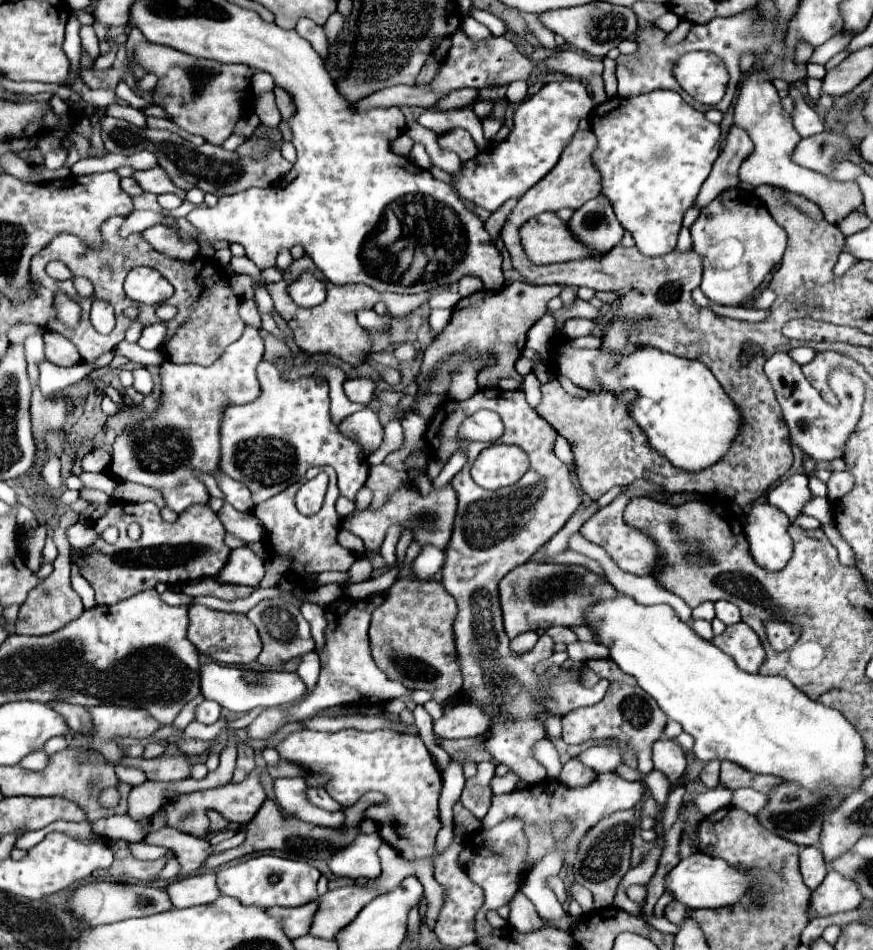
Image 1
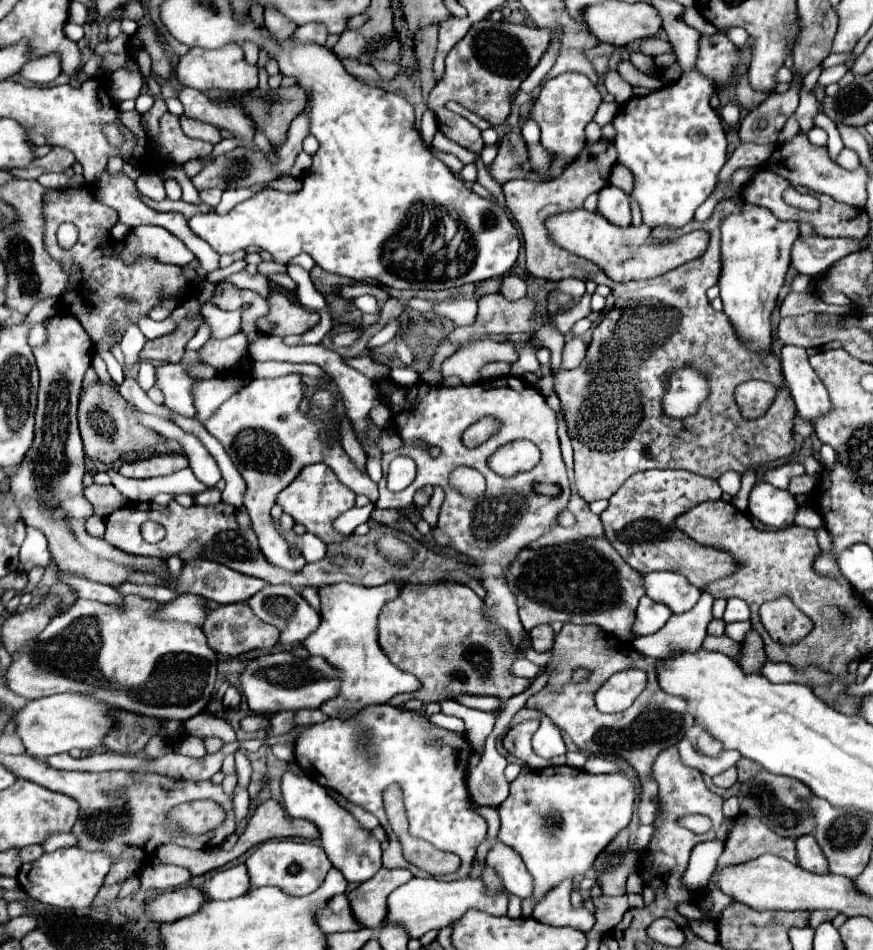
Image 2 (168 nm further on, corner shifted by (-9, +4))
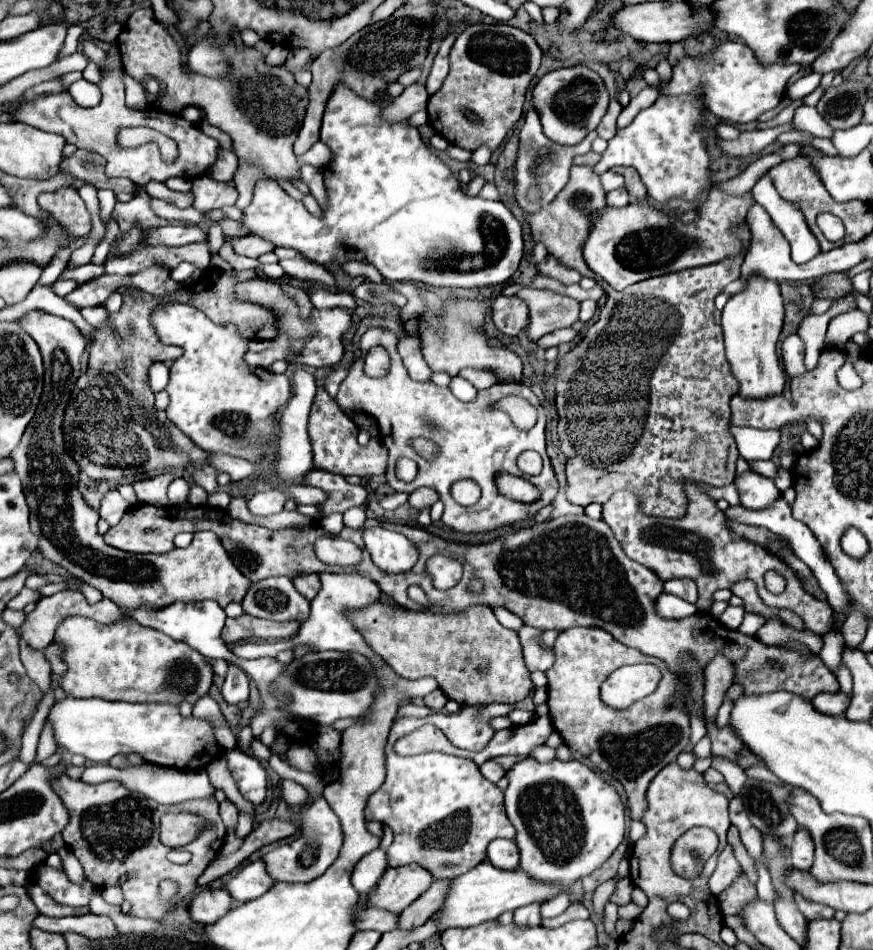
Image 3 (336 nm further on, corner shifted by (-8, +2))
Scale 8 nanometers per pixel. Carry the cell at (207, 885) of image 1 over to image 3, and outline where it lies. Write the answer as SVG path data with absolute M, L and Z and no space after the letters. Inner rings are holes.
M257 860L241 866L225 888L237 902L249 902L267 892L273 884L275 880L267 874L265 862Z

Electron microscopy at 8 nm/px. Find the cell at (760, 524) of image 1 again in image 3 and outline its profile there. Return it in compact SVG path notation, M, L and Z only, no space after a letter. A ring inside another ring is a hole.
M747 470L739 476L735 476L733 484L737 486L741 506L745 506L749 510L767 508L773 500L777 500L781 496L781 492L773 484L773 480L765 480L765 476L757 476L757 472L753 472L753 470Z

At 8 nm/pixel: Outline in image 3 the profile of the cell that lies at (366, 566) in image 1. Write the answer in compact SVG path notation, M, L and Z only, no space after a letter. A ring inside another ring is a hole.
M495 608L493 610L495 612L495 616L497 616L497 620L505 626L505 628L511 628L511 630L519 630L519 626L523 624L517 616L513 616L511 612L507 612L507 610L503 610L503 608Z

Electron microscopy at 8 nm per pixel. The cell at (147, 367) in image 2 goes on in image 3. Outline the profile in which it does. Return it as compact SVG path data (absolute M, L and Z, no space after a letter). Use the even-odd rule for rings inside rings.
M155 362L149 368L149 384L151 384L151 390L153 392L161 392L161 390L165 390L167 382L169 382L169 366L163 364L163 362Z

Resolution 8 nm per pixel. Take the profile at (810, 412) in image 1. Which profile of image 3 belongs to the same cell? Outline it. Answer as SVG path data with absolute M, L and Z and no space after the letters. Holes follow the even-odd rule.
M789 334L781 346L781 358L785 364L785 370L791 378L805 374L805 364L803 364L803 352L805 344L797 334Z

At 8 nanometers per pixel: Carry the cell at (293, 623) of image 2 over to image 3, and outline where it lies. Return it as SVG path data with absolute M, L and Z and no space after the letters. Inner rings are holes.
M265 578L253 582L241 602L243 610L257 618L269 620L299 620L309 618L309 600L301 596L291 578Z

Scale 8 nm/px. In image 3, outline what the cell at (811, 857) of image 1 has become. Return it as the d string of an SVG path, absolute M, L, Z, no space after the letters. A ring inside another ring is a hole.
M799 828L793 834L793 842L789 848L791 866L797 870L809 870L813 864L813 838L805 828Z

